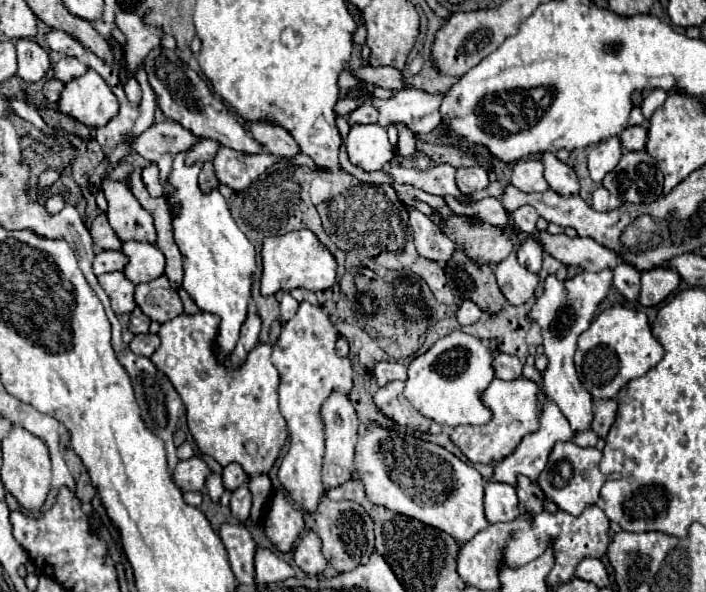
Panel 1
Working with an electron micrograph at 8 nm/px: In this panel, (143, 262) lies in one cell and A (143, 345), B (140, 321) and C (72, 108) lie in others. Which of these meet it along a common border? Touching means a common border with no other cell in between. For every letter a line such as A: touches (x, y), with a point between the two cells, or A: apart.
A: apart
B: apart
C: apart

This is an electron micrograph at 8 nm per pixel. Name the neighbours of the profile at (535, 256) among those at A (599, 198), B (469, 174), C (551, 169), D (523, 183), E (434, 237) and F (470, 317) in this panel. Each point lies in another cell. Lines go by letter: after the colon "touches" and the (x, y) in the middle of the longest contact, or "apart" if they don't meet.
A: apart
B: apart
C: apart
D: apart
E: apart
F: apart

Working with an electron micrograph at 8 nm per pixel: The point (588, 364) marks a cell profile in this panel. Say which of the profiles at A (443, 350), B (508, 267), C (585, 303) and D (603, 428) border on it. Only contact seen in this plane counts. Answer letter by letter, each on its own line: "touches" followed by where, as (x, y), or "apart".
A: apart
B: apart
C: touches (574, 363)
D: touches (604, 398)

